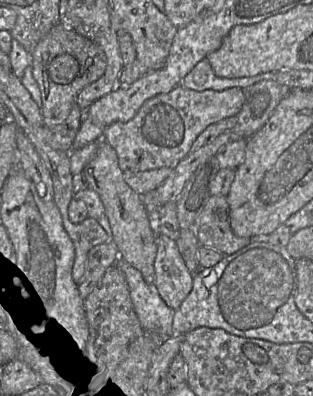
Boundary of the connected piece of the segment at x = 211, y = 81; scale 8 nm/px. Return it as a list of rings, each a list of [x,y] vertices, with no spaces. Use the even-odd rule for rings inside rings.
[[[205,58],[182,80],[181,86],[194,91],[223,91],[230,88],[246,89],[263,80],[273,80],[277,72],[266,72],[252,77],[221,78],[216,76],[210,62]]]

